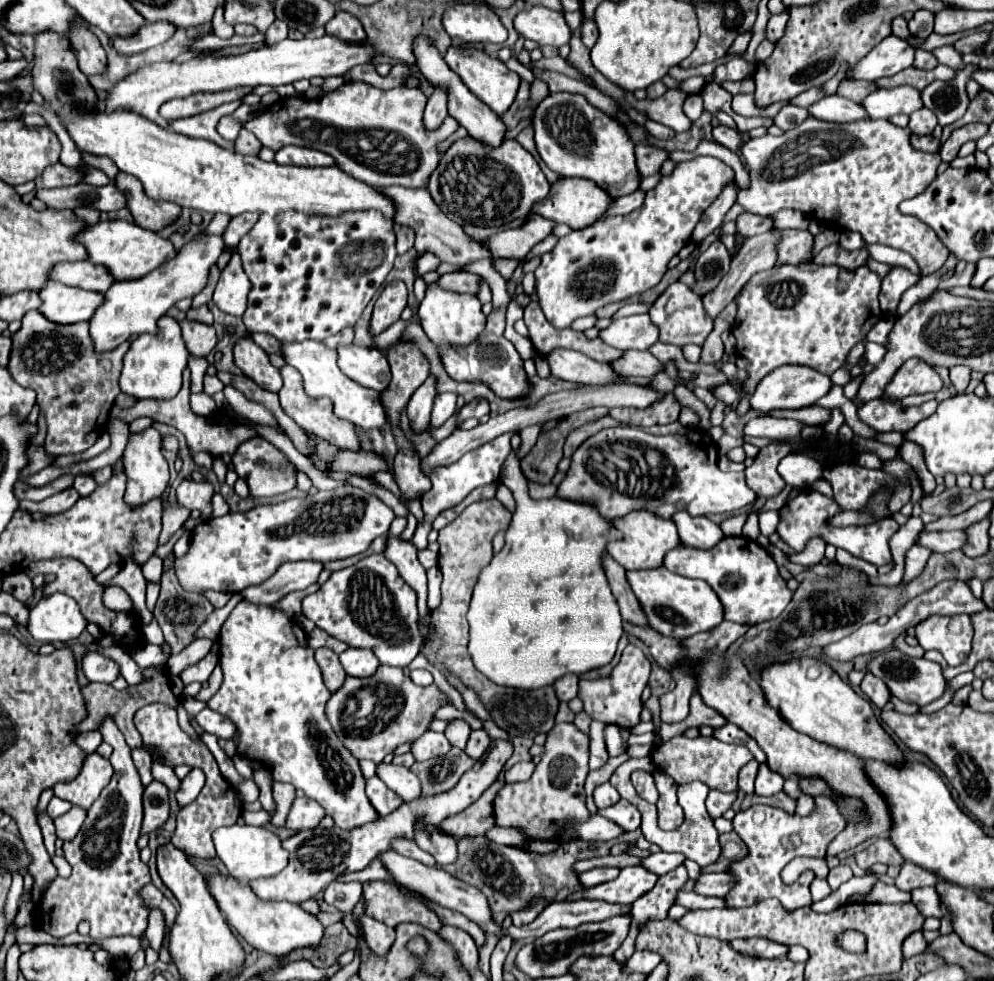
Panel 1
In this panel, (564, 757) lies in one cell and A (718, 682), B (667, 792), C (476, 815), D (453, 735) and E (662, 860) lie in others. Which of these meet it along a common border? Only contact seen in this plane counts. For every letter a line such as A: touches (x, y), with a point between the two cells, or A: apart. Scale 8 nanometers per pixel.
A: apart
B: apart
C: touches (493, 805)
D: apart
E: apart

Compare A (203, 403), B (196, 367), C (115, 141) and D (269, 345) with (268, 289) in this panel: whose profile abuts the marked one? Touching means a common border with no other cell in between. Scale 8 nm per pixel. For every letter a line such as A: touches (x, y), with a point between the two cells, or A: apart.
A: apart
B: apart
C: touches (329, 215)
D: touches (269, 334)

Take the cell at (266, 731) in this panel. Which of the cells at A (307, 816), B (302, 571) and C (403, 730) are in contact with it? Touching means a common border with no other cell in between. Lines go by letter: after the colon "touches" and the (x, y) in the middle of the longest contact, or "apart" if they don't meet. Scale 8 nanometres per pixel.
A: touches (316, 802)
B: touches (255, 603)
C: touches (335, 732)

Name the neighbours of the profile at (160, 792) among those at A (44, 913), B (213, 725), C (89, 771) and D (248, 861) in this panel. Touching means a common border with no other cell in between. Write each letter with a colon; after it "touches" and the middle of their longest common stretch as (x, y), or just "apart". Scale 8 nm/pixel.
A: touches (143, 810)
B: apart
C: apart
D: apart

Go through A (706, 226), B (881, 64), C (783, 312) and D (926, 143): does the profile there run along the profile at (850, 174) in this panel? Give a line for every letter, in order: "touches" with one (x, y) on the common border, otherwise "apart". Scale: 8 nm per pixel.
A: touches (735, 195)
B: apart
C: apart
D: touches (918, 149)

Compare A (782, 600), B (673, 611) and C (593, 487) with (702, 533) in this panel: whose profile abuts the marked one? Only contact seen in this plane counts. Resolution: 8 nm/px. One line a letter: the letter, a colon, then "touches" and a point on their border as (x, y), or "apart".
A: touches (702, 549)
B: apart
C: touches (688, 514)

